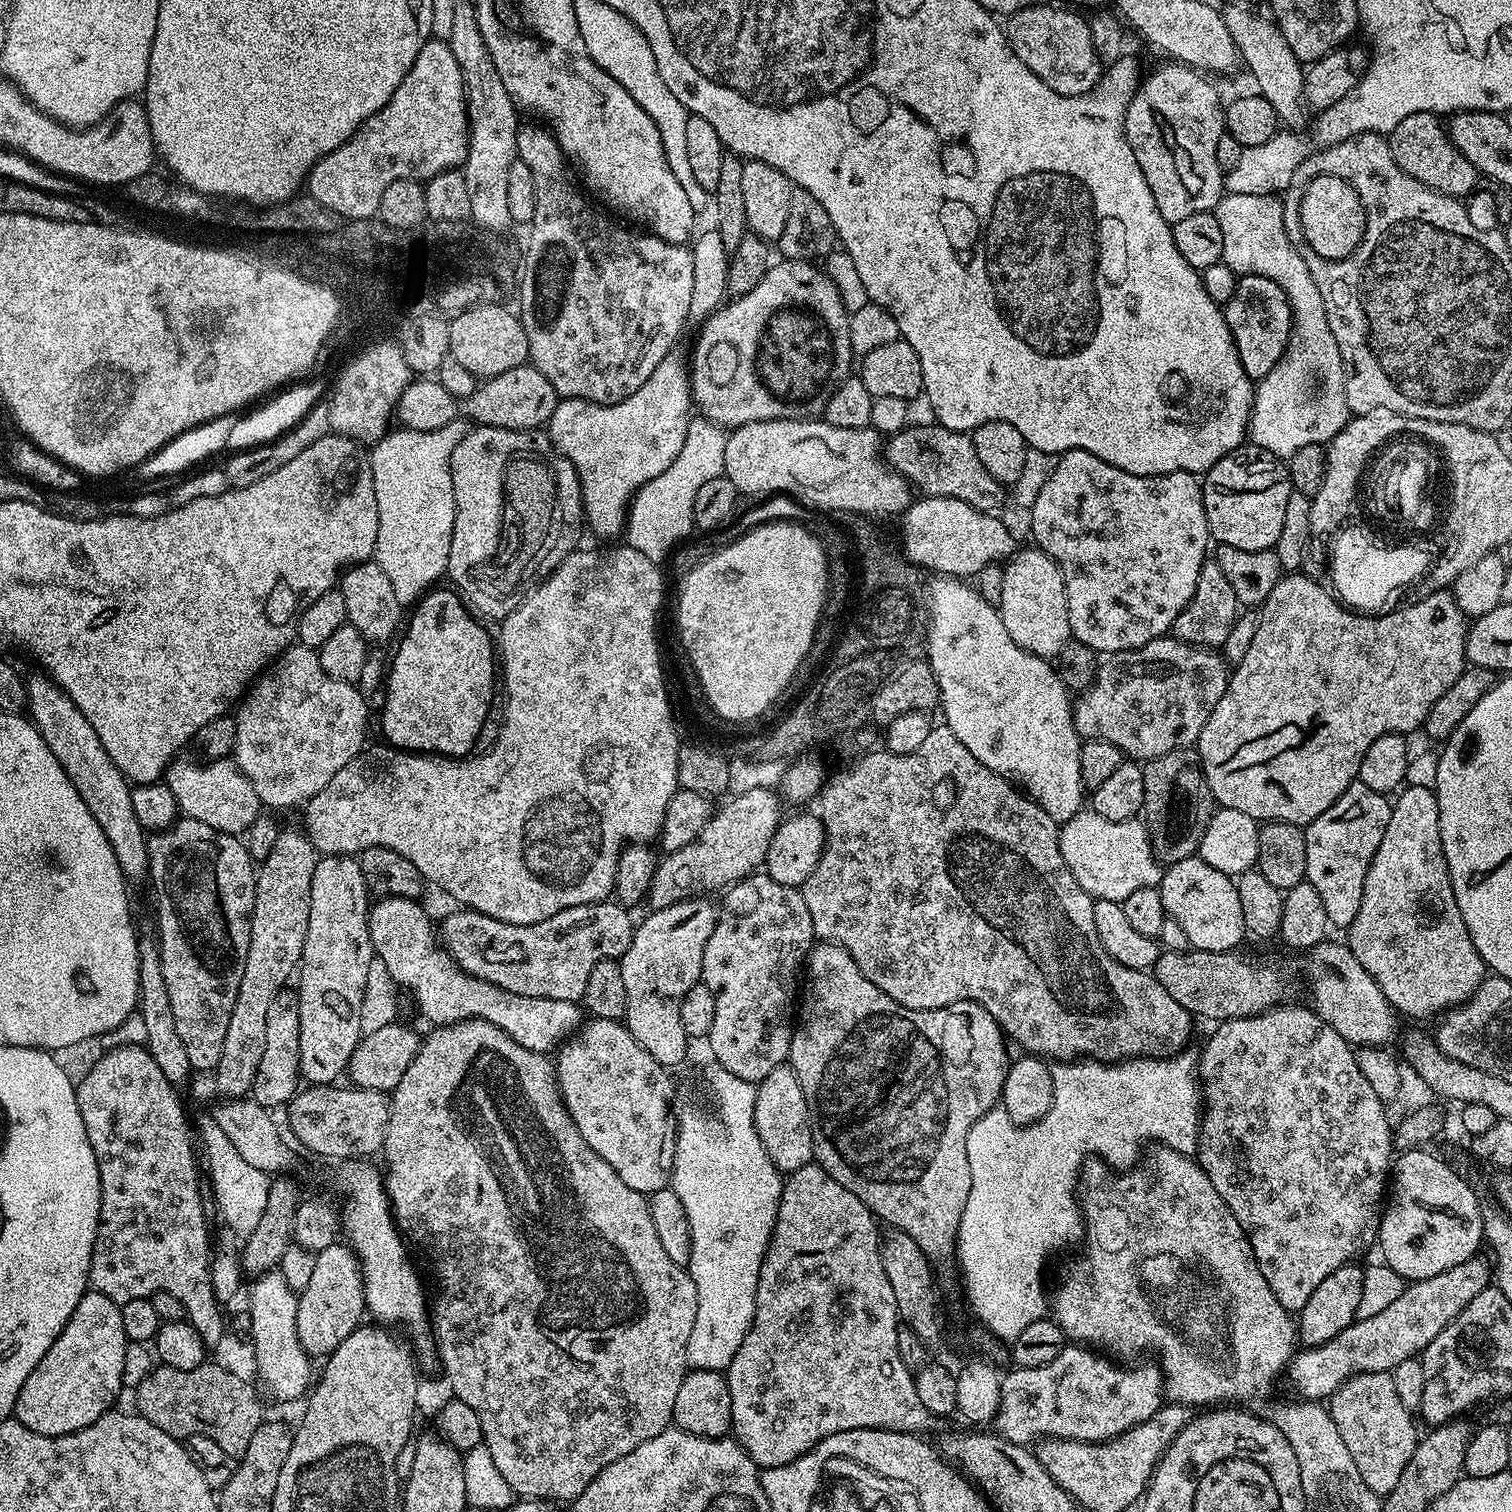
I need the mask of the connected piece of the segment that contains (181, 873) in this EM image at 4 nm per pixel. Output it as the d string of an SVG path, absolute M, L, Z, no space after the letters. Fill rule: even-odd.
M180 818L168 828L148 836L148 876L156 887L155 927L160 942L162 978L166 982L166 994L170 994L170 1006L182 1046L190 1058L190 1066L197 1073L211 1073L218 1066L218 1058L222 1058L234 998L238 998L242 970L246 970L246 950L250 950L257 871L239 835L219 832L214 826L206 826L206 822Z

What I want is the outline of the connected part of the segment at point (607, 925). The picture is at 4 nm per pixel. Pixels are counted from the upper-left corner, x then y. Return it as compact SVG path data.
M601 902L598 904L587 904L586 906L570 906L566 910L562 910L558 914L554 914L537 924L507 924L498 918L490 918L481 912L471 910L456 911L460 912L450 913L441 924L440 921L438 924L438 940L444 951L452 955L452 960L456 965L462 971L468 973L469 976L476 976L480 980L490 982L502 990L510 990L510 994L522 994L530 998L562 998L563 1000L583 1001L586 981L590 978L590 970L594 970L594 966L598 966L600 960L616 960L623 956L625 950L630 946L634 931L634 920L628 917L628 914L630 914L629 909L619 902Z

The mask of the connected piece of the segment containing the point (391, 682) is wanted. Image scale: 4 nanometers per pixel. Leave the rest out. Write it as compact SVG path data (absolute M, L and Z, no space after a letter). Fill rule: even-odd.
M432 590L427 593L415 605L416 613L412 616L412 621L403 629L399 637L400 645L396 648L396 657L392 660L392 669L388 672L388 693L384 696L384 736L389 745L397 750L411 752L413 754L435 754L441 758L464 758L469 755L476 747L476 739L482 730L484 723L490 719L488 711L492 708L492 691L498 688L498 660L492 657L492 648L494 652L494 640L488 637L488 632L475 620L477 617L466 607L465 601L461 599L455 591L436 592Z

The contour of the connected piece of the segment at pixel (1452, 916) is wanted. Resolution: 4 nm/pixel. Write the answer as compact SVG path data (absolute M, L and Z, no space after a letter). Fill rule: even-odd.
M1411 784L1395 797L1397 800L1391 801L1390 822L1386 822L1386 834L1382 834L1382 842L1378 842L1378 850L1374 850L1370 870L1366 870L1362 906L1358 906L1358 914L1346 930L1346 943L1354 958L1362 962L1366 974L1378 982L1378 990L1382 990L1397 1013L1420 1020L1423 1016L1439 1017L1469 1000L1486 979L1486 965L1470 938L1470 930L1466 930L1466 922L1462 922L1462 910L1458 910L1454 898L1454 886L1442 850L1435 791L1431 787Z

